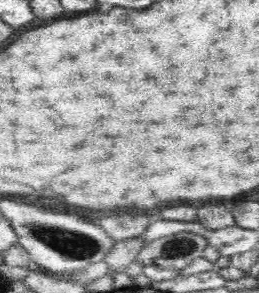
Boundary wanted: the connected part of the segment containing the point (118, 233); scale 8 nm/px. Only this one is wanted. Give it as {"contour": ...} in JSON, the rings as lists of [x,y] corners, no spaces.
{"contour":[[[103,214],[101,218],[94,220],[99,227],[114,241],[125,242],[139,238],[145,232],[153,218],[145,216],[133,216],[133,214]]]}

